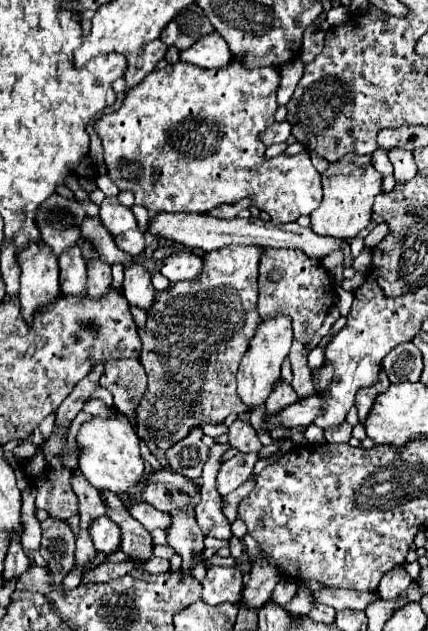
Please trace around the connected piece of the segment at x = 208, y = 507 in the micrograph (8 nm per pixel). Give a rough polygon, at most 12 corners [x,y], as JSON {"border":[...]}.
{"border":[[216,443],[202,471],[194,517],[204,535],[230,539],[222,497],[214,489],[220,457],[228,445]]}

